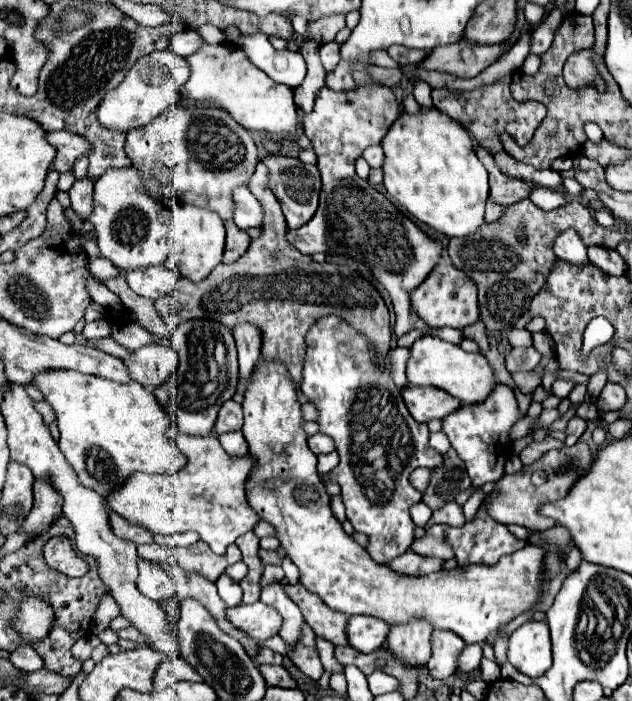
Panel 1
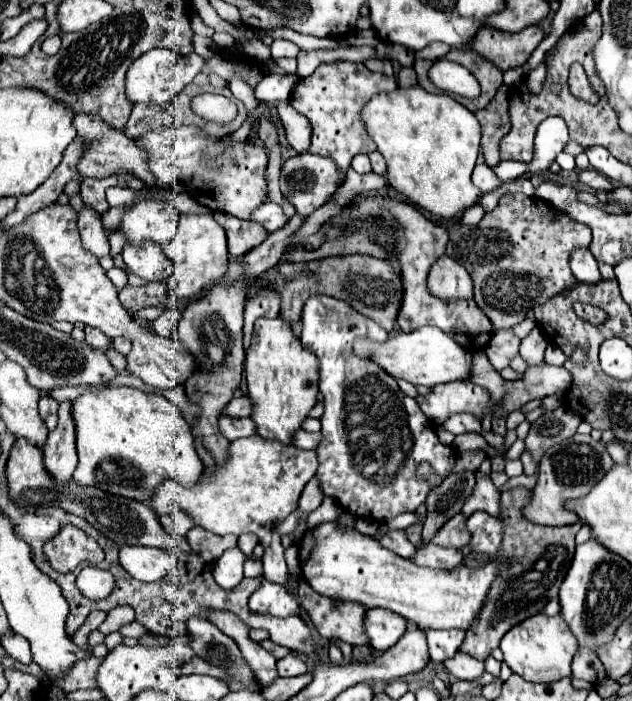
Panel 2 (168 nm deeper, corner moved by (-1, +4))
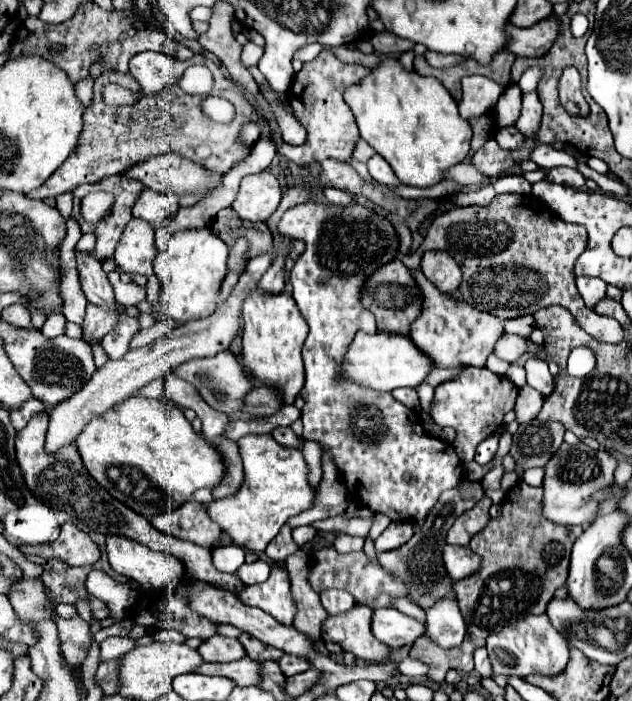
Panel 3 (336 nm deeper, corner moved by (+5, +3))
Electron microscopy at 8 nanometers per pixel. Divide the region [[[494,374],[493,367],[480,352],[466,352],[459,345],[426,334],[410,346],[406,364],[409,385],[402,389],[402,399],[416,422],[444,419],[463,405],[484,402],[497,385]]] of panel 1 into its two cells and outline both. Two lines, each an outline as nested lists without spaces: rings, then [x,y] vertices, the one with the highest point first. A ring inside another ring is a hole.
[[[426,334],[418,338],[409,349],[406,376],[409,385],[435,387],[462,400],[463,405],[481,403],[493,392],[497,379],[493,367],[480,352],[466,352],[459,345]]]
[[[407,385],[402,389],[402,399],[414,420],[427,423],[444,419],[463,406],[462,400],[439,388]]]

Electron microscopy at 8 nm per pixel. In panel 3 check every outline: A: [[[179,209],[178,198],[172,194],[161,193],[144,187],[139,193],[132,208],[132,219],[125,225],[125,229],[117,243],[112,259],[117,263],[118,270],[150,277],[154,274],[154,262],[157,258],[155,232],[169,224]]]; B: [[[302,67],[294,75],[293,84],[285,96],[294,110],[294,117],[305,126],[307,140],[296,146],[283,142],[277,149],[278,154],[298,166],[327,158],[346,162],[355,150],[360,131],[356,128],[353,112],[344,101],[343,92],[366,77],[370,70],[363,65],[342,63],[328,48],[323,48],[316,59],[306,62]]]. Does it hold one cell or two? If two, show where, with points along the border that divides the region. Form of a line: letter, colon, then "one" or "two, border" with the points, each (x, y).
A: two, border (132, 217), (147, 220), (155, 230)
B: one

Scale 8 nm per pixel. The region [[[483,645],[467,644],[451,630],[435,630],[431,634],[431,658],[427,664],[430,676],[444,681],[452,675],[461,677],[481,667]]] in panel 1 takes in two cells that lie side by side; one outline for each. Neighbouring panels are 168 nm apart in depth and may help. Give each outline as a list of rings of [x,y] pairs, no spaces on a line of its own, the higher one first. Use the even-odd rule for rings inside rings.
[[[435,630],[431,634],[431,658],[427,664],[430,676],[444,681],[457,675],[457,658],[466,647],[460,636],[451,630]]]
[[[481,643],[467,644],[457,658],[457,675],[472,672],[481,667],[483,660],[483,645]]]

